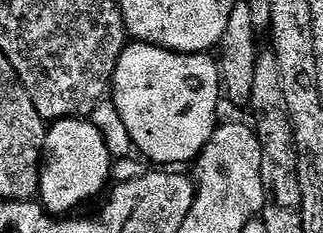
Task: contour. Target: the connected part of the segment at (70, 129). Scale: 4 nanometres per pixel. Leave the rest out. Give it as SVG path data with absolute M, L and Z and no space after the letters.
M86 118L55 120L46 129L42 147L42 163L38 173L37 195L51 216L65 217L73 208L89 202L93 196L107 191L112 157L101 130Z

